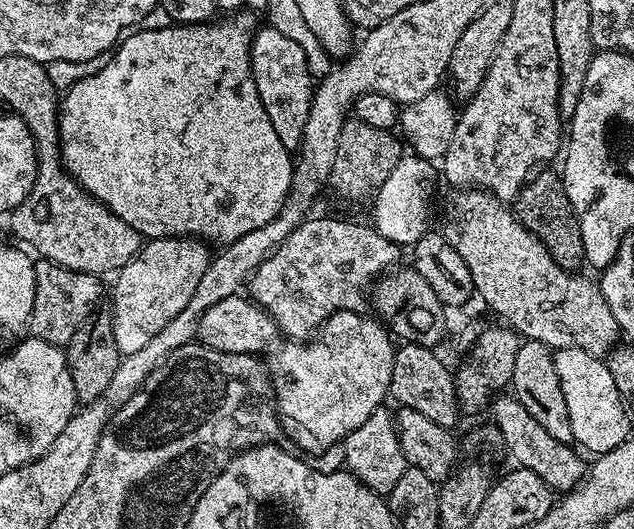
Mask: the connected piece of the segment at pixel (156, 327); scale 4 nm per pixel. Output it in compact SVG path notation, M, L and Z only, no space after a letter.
M155 238L146 241L140 252L116 271L111 309L115 344L122 356L139 352L187 308L210 257L210 247L196 238Z

